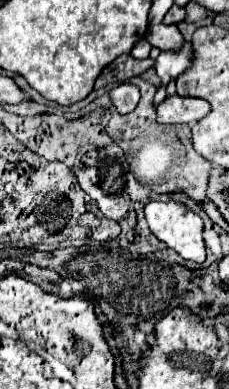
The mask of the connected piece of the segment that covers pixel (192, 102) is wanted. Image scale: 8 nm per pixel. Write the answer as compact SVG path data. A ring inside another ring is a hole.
M174 94L160 102L156 112L158 122L162 124L194 124L210 114L210 104L202 98L184 98Z

